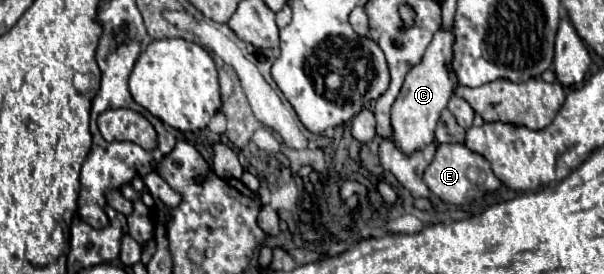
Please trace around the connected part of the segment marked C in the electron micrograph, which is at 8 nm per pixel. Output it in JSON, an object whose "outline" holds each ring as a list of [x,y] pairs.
{"outline":[[[440,29],[434,35],[432,43],[428,45],[422,61],[408,71],[400,95],[396,97],[390,111],[392,135],[388,139],[404,155],[420,151],[434,141],[434,127],[440,119],[442,109],[446,109],[448,99],[454,95],[454,85],[456,85],[450,71],[446,69],[446,63],[450,61],[452,61],[452,29]]]}

